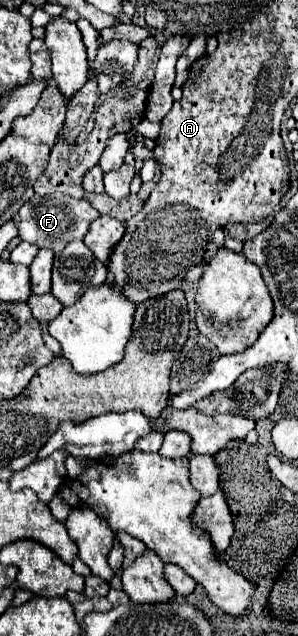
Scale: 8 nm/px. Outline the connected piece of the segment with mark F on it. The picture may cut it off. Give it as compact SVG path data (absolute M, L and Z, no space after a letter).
M53 194L49 200L45 198L43 202L27 202L21 212L19 212L19 222L17 222L17 230L21 240L27 240L31 244L37 244L39 248L51 248L53 252L61 252L69 242L83 238L87 234L87 228L91 224L91 220L99 218L101 214L91 208L91 204L81 198L67 198L59 194L59 198L55 198L57 194Z

